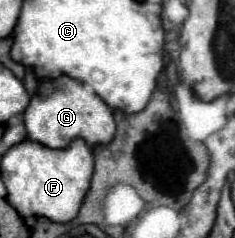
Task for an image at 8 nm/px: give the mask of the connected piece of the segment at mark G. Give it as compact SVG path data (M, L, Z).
M69 77L43 81L37 95L25 109L23 119L27 139L41 143L49 149L67 149L75 139L83 139L89 147L107 145L115 135L115 121L111 109L93 93L89 85L83 85Z

